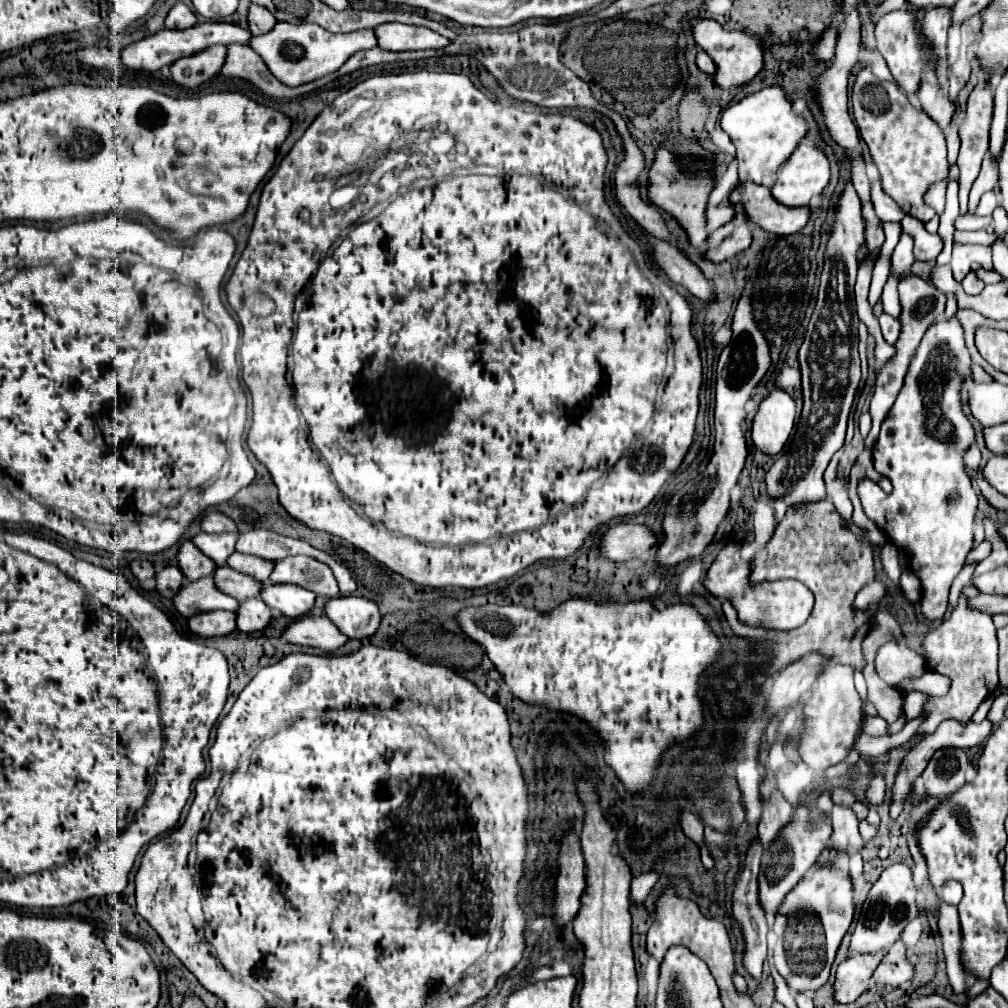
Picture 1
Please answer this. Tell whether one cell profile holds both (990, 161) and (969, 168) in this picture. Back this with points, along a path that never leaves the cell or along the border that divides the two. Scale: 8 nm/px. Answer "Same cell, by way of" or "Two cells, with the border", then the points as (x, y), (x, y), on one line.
Two cells, with the border (968, 212), (967, 207), (969, 204), (969, 195), (973, 183), (976, 181), (976, 178), (980, 173), (982, 160), (985, 158), (985, 155), (989, 153)

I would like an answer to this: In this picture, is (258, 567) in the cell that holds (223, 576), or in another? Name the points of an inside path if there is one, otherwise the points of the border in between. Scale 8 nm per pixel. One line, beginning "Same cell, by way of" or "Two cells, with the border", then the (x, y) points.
Two cells, with the border (226, 564), (230, 568), (232, 568), (233, 571), (241, 572), (242, 574), (252, 576), (253, 579), (259, 580), (261, 583), (263, 583)

